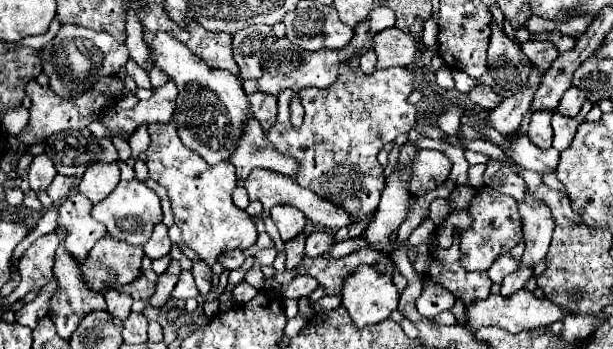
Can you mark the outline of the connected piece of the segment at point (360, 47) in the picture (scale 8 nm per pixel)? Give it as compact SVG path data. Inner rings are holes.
M366 21L360 23L354 31L356 31L354 39L344 49L320 49L320 51L314 51L314 53L306 53L302 49L296 49L296 45L292 45L284 37L276 39L272 43L272 49L268 49L268 53L264 53L264 65L262 65L264 73L262 73L260 79L256 79L256 91L278 95L284 89L294 89L294 91L302 89L302 87L324 89L324 87L332 85L336 81L338 67L342 63L348 63L352 55L362 55L362 53L372 49L372 39L368 37Z

